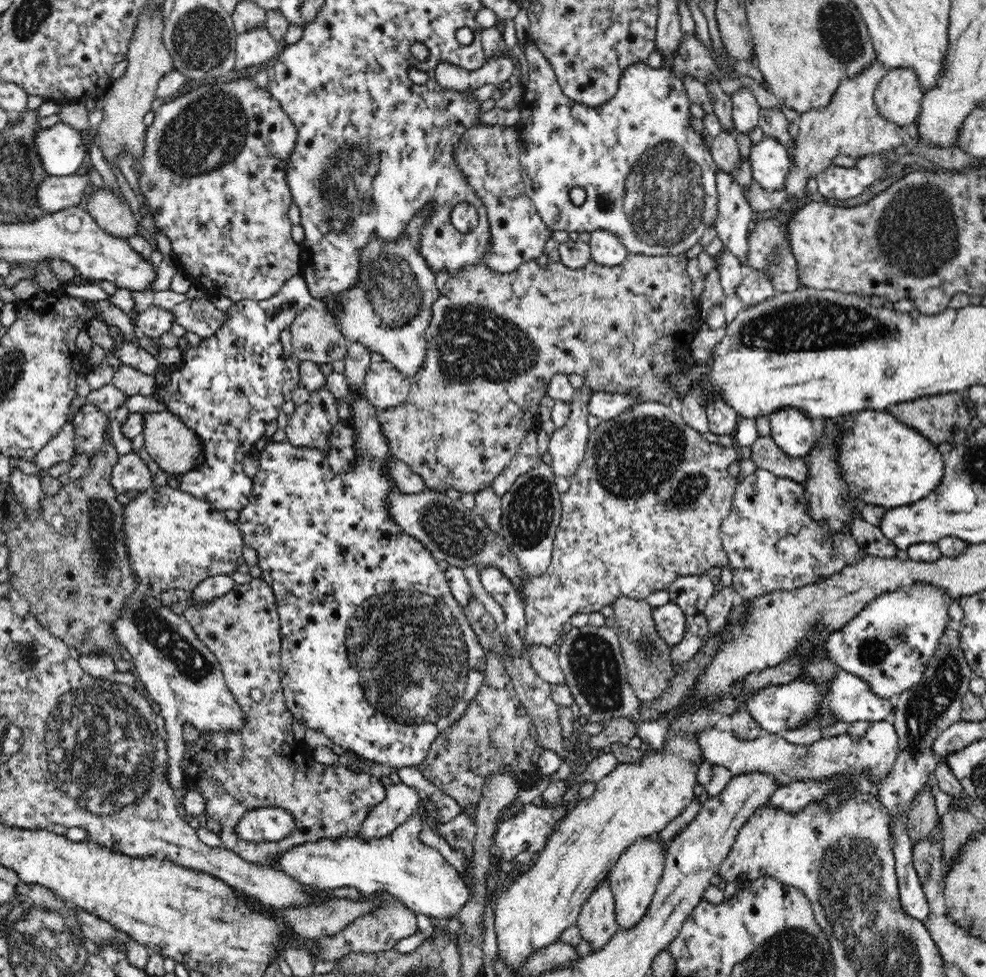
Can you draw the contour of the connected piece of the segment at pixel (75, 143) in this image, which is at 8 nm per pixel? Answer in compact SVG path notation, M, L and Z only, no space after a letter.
M58 122L40 130L36 136L40 158L46 172L52 176L76 174L89 159L89 145L82 137L83 131Z

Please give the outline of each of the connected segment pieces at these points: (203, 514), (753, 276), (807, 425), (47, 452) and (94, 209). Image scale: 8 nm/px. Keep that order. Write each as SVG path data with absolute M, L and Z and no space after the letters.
M152 486L132 500L124 508L124 529L129 545L130 563L140 579L138 590L151 597L156 597L168 589L180 589L190 594L191 590L206 578L218 574L231 575L236 571L236 562L245 547L244 533L237 523L228 521L224 513L208 501L169 486Z
M760 269L746 271L744 281L739 287L739 296L744 306L752 307L776 296L775 287L766 272Z
M780 408L769 415L772 438L782 451L804 458L815 443L816 432L812 419L798 408Z
M66 422L62 430L53 436L45 445L34 455L33 462L39 470L47 470L54 464L70 460L73 457L73 430L71 424Z
M94 188L92 194L83 203L84 208L96 219L96 223L106 232L126 239L134 234L141 233L140 227L134 220L134 215L124 202L118 201L108 189L97 190Z

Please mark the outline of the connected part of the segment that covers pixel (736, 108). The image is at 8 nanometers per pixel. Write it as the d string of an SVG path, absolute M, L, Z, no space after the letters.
M740 88L731 96L733 102L733 134L750 134L754 128L758 128L759 112L761 108L756 103L750 88Z

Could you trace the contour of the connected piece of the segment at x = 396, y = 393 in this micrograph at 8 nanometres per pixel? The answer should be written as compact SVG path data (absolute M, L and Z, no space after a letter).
M388 361L372 362L362 382L364 395L377 410L387 410L403 404L410 390L411 378Z

